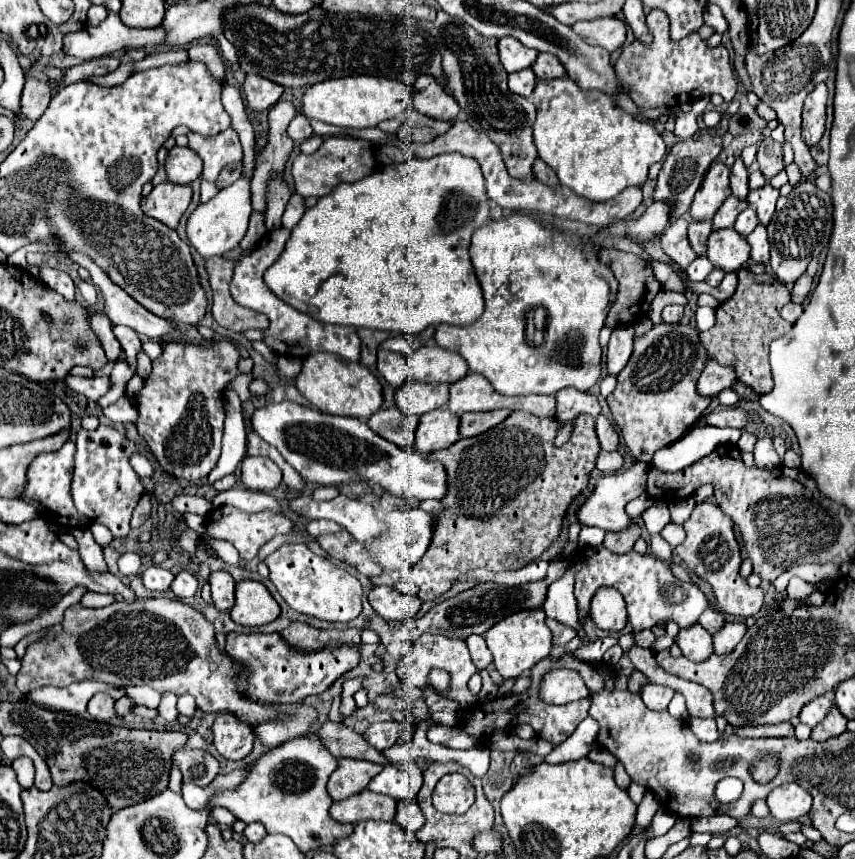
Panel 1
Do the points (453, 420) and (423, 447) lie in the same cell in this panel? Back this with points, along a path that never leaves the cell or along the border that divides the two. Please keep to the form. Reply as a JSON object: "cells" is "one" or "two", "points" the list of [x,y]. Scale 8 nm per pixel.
{"cells":"one","points":[[435,429]]}

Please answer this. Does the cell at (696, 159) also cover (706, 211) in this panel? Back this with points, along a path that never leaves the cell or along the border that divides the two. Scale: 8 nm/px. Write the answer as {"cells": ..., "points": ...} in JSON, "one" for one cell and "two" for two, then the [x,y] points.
{"cells":"two","points":[[689,212],[694,195],[701,187],[710,165],[717,160]]}

